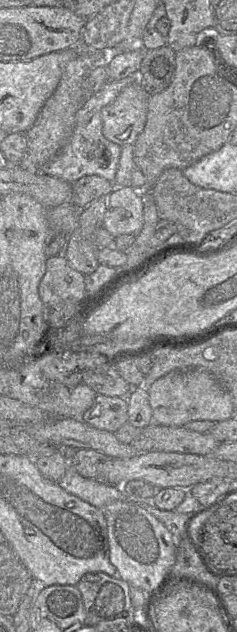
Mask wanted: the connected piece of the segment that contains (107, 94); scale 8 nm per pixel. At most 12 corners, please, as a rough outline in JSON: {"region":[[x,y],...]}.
{"region":[[139,72],[109,80],[77,111],[73,132],[40,172],[68,183],[114,183],[122,147],[101,111]]}

